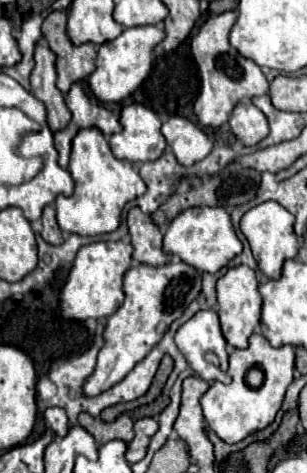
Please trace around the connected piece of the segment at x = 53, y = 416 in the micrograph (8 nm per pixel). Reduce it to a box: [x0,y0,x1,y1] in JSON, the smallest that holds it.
[43,408,69,438]

